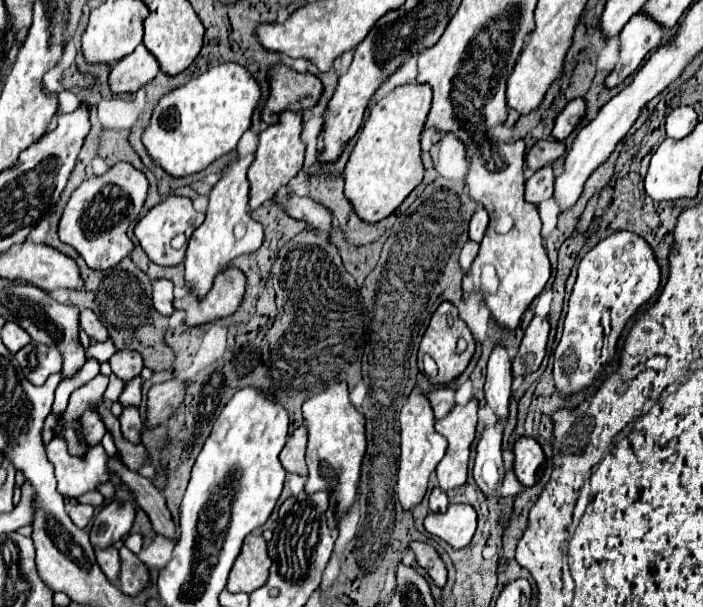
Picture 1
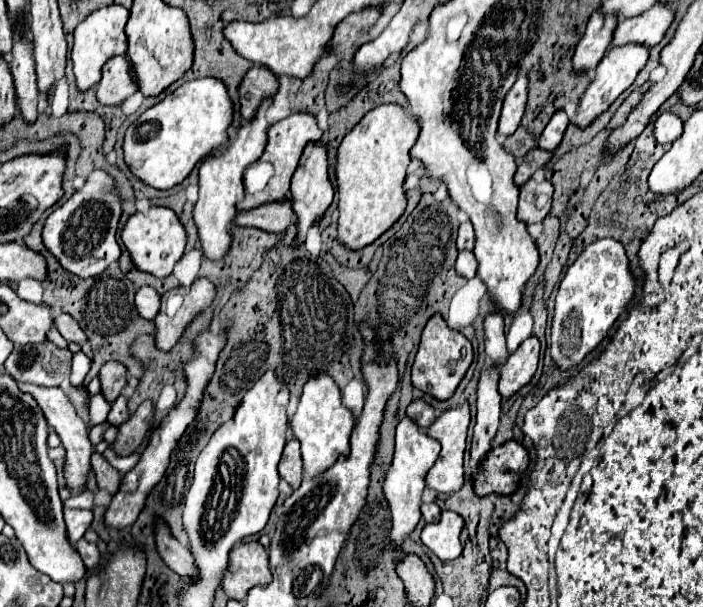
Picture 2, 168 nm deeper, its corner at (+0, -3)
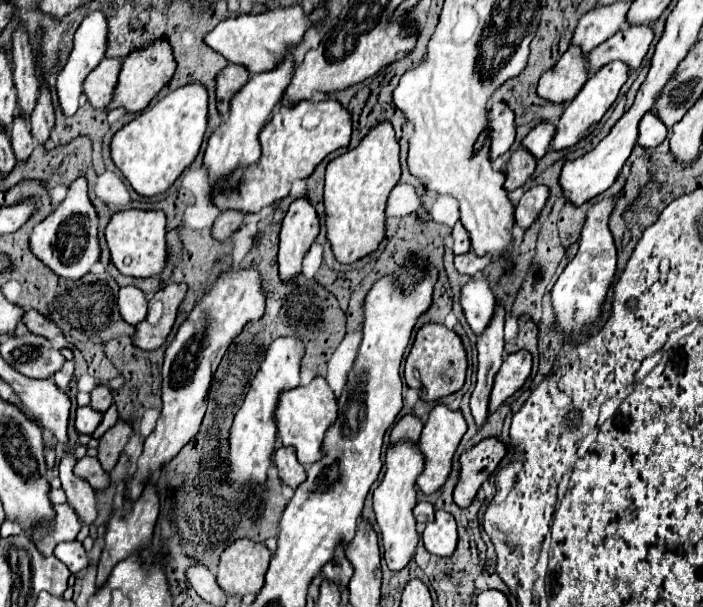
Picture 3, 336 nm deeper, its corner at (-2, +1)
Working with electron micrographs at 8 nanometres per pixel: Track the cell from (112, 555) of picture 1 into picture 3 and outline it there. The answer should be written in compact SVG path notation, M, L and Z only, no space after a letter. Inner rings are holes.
M78 540L58 544L56 550L54 550L54 554L56 554L56 558L58 558L60 562L64 562L64 564L70 568L70 572L74 572L74 574L88 566L88 554L86 554L82 542L78 542Z

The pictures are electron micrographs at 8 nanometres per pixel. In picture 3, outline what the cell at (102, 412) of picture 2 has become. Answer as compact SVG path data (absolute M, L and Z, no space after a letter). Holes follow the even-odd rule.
M82 406L76 410L76 430L82 434L92 434L98 424L102 422L102 412L94 410L92 406Z

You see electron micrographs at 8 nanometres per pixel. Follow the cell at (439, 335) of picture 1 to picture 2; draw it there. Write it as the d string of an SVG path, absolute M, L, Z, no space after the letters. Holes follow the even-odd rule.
M434 314L422 330L422 340L412 364L412 382L420 386L420 380L422 380L424 382L422 386L428 386L428 388L422 388L424 392L434 396L436 400L446 400L454 394L456 386L464 378L468 366L472 364L472 358L474 354L472 354L470 340L464 334L448 328L448 324L440 314Z

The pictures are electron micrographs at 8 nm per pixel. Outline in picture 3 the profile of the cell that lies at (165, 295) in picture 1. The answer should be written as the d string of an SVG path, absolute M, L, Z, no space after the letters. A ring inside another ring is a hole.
M126 286L126 288L120 288L118 308L124 320L128 320L128 324L138 324L148 314L148 298L140 288Z

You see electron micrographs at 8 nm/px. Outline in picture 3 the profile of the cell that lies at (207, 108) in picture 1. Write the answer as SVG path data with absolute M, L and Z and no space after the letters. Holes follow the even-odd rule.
M192 82L170 92L138 118L120 128L112 138L112 160L128 178L130 186L142 196L166 192L176 178L194 162L208 124L208 88Z

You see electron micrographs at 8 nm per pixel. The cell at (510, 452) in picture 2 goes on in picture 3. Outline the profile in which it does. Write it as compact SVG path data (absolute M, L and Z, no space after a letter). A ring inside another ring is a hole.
M488 438L460 456L460 482L454 488L454 502L460 508L474 502L476 492L494 474L506 454L508 450L502 440Z

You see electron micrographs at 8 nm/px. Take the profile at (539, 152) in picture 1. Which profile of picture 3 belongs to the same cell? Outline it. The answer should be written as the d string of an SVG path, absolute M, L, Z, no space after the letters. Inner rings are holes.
M518 148L514 154L512 154L512 158L510 158L510 162L506 164L506 184L504 184L504 188L508 190L508 192L512 192L512 190L516 190L518 186L524 186L526 182L528 182L528 178L534 174L534 170L536 170L536 158L526 150L526 148Z

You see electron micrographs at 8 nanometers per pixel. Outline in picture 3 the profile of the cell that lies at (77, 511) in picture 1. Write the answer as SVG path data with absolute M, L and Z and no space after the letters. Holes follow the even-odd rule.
M56 504L54 508L56 508L54 530L48 532L48 536L44 536L44 540L40 540L40 544L36 544L38 550L40 550L44 556L50 556L60 542L74 540L76 534L80 532L80 528L82 528L80 518L76 516L76 512L72 510L70 504L60 504L60 506Z

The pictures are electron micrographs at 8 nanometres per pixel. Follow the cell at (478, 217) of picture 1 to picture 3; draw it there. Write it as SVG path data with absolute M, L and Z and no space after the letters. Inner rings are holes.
M462 222L454 224L452 238L454 238L454 254L466 254L470 250L470 236L468 230L462 228Z

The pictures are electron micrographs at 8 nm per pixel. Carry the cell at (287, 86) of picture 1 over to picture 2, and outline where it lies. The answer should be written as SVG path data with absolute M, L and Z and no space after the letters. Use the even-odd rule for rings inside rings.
M252 66L240 84L240 116L250 120L260 104L260 100L276 94L276 76L264 66Z

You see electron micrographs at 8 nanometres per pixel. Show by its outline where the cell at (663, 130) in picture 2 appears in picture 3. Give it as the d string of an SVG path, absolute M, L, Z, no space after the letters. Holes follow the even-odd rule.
M648 112L642 122L640 122L640 134L638 134L638 144L644 148L658 146L666 136L670 134L670 128L654 114Z

